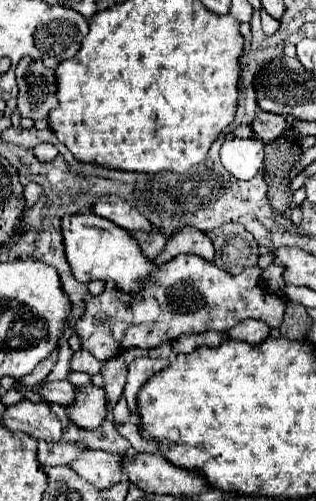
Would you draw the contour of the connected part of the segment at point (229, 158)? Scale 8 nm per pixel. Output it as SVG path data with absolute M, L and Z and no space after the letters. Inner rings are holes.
M225 140L221 146L221 164L235 180L251 180L263 168L265 152L259 140Z

